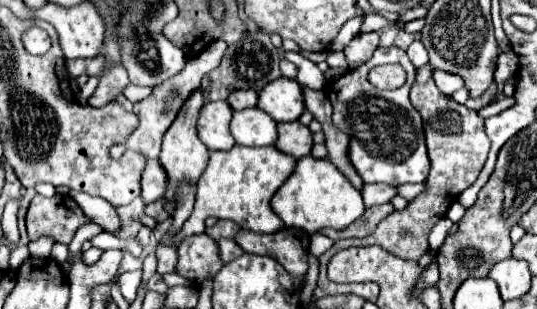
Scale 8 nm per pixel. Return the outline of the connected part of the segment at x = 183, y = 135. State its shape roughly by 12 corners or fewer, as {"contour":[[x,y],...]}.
{"contour":[[201,88],[185,100],[163,136],[159,160],[163,196],[173,212],[181,180],[197,182],[209,150],[197,136]]}

